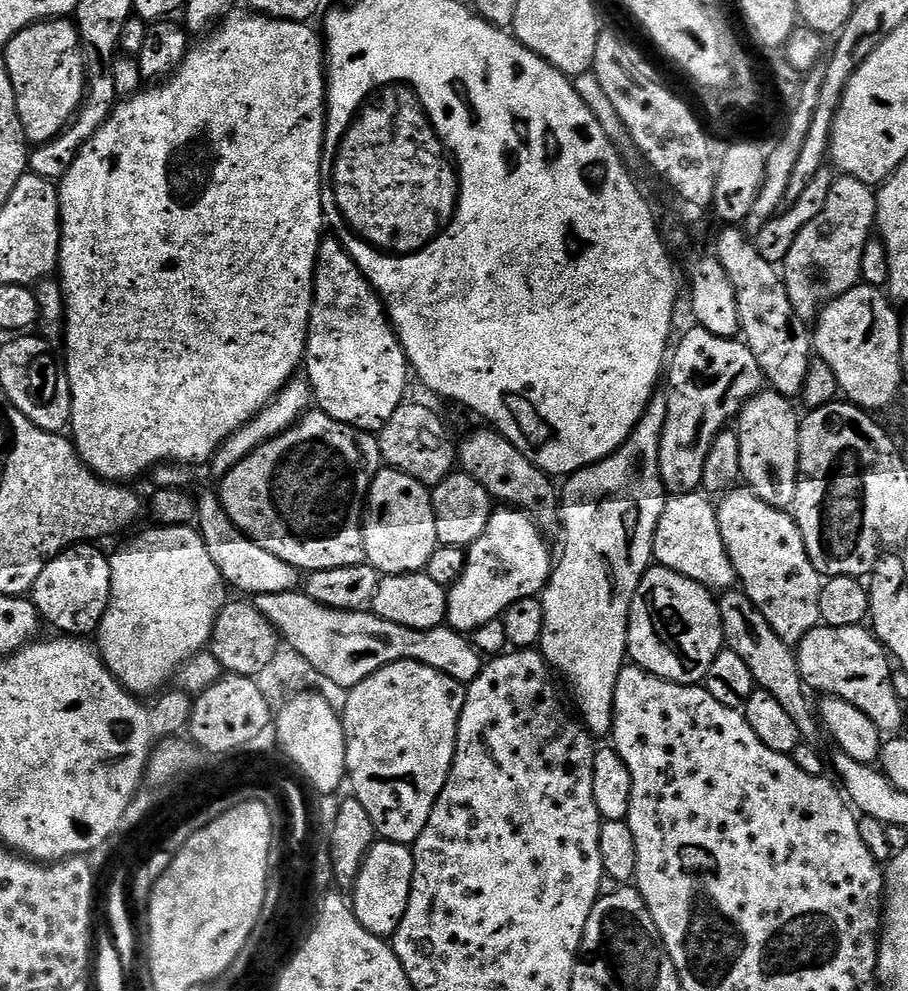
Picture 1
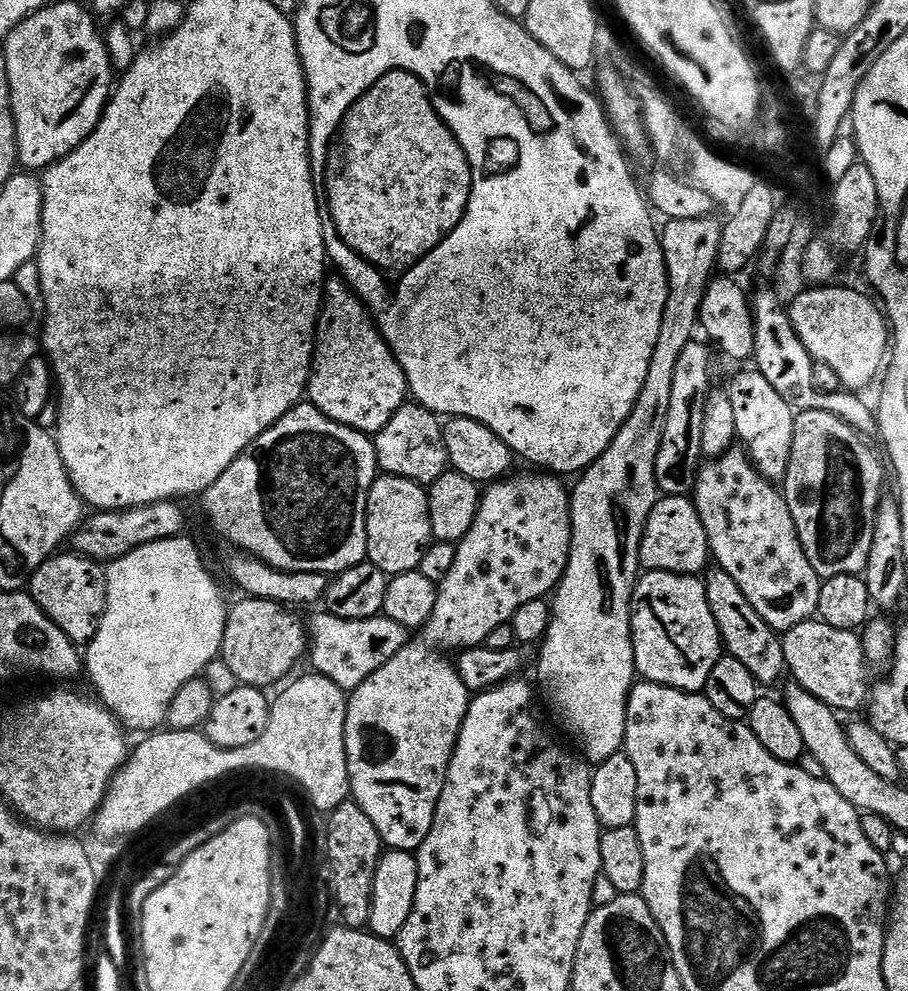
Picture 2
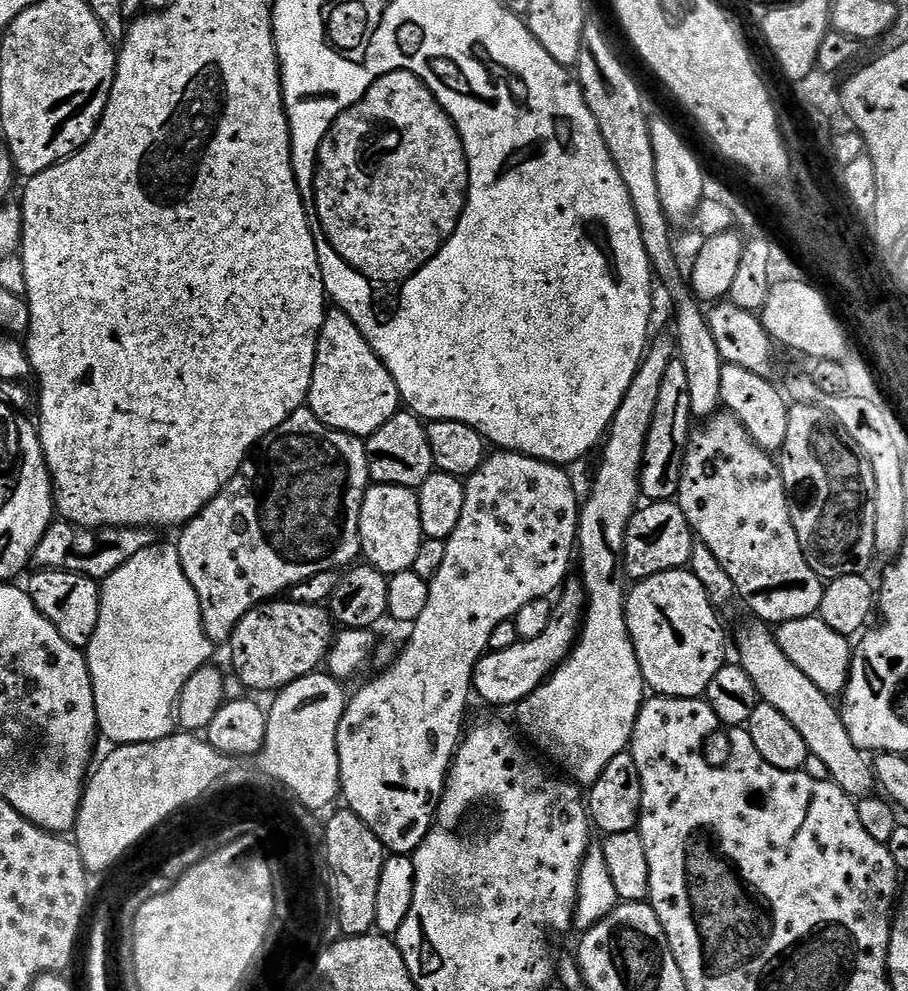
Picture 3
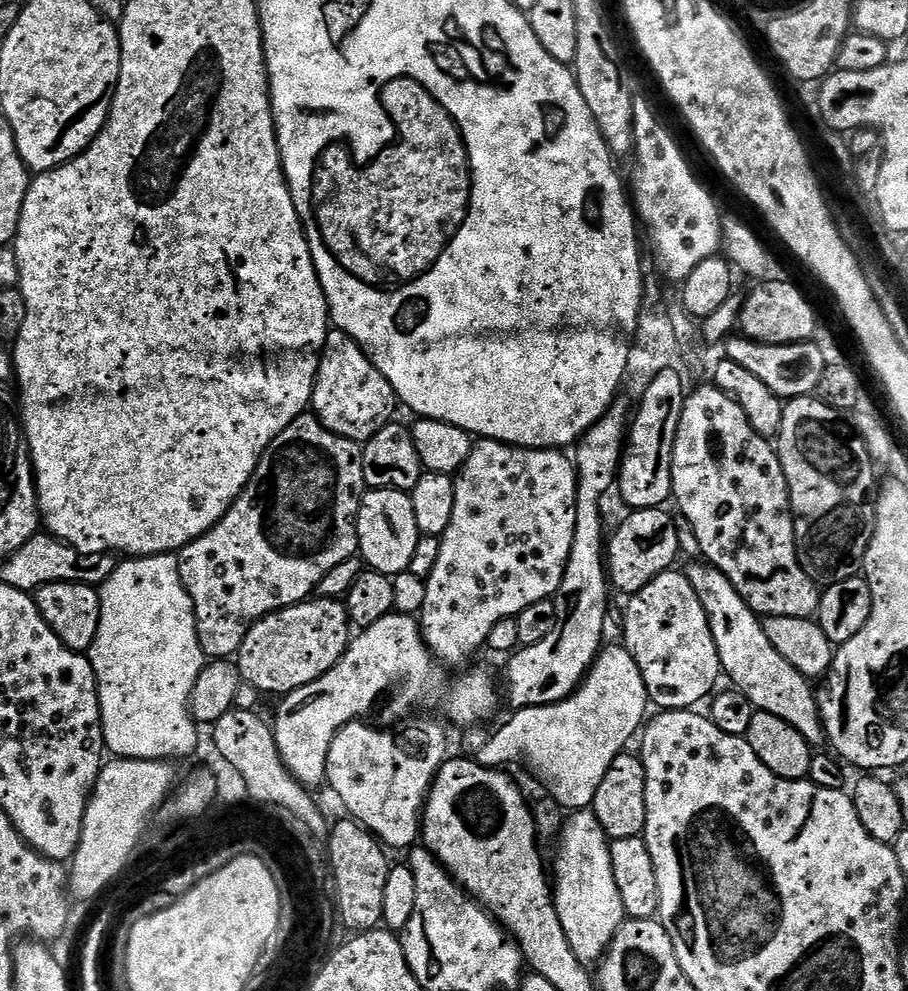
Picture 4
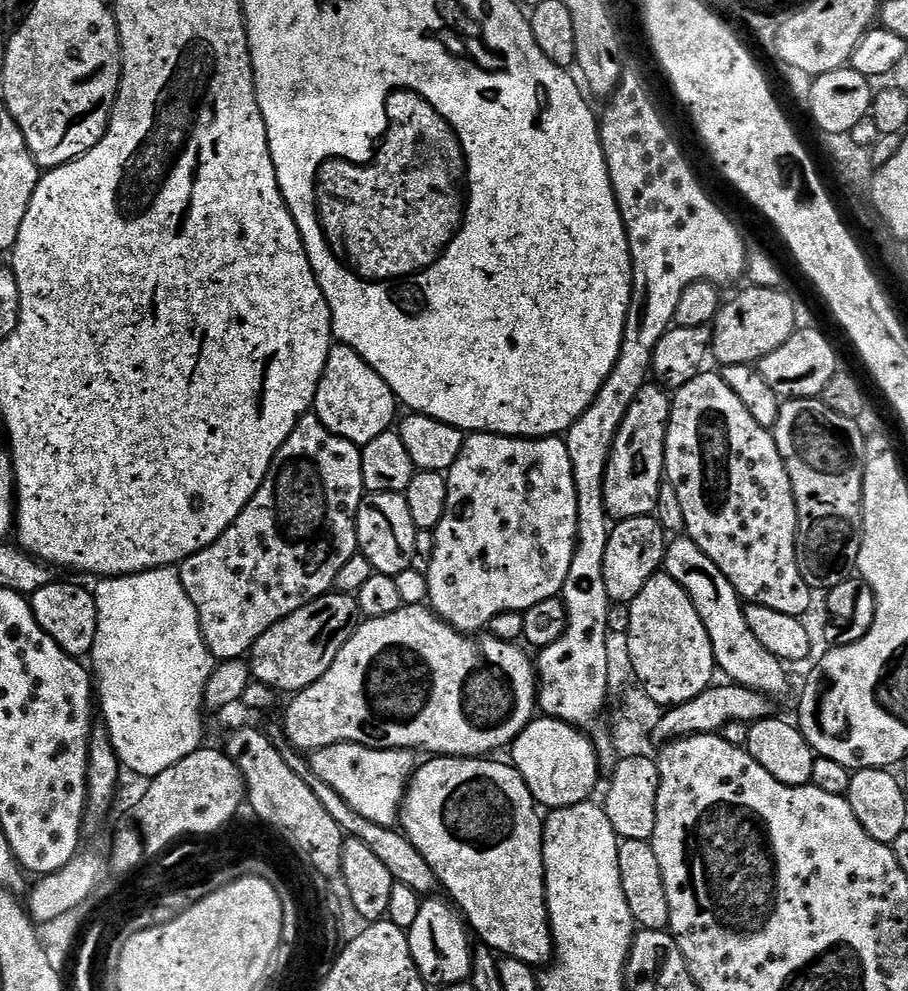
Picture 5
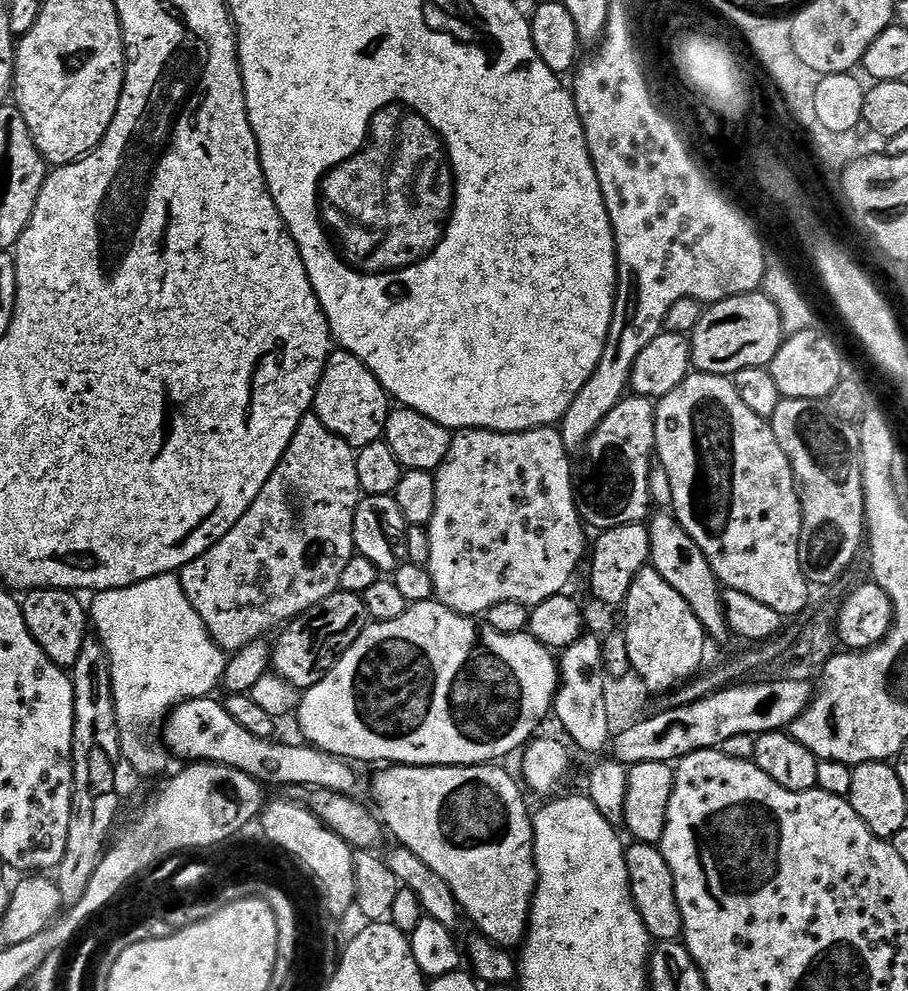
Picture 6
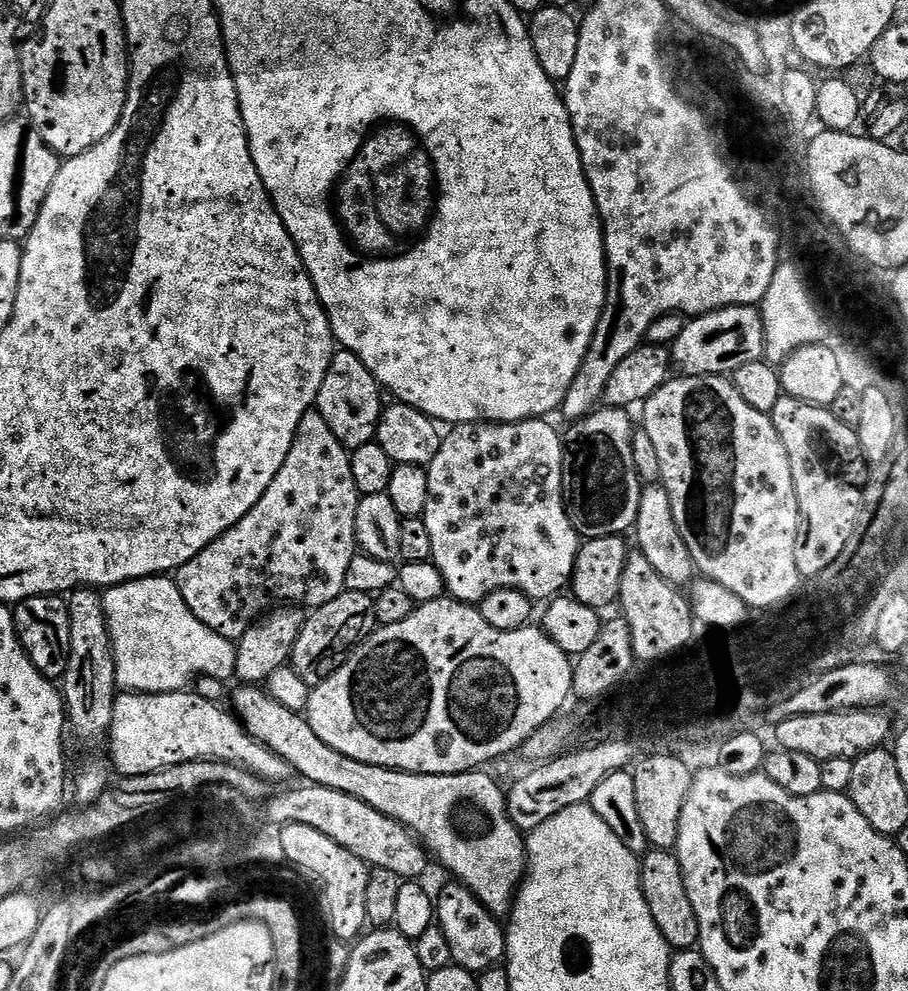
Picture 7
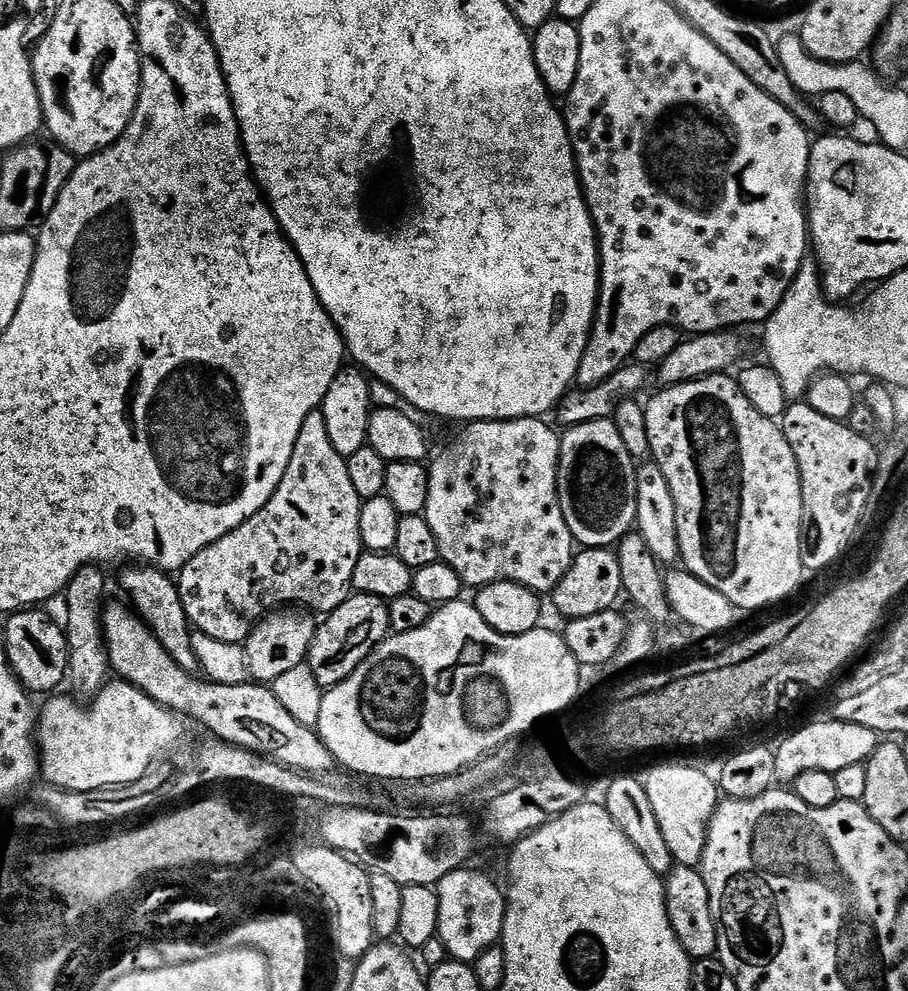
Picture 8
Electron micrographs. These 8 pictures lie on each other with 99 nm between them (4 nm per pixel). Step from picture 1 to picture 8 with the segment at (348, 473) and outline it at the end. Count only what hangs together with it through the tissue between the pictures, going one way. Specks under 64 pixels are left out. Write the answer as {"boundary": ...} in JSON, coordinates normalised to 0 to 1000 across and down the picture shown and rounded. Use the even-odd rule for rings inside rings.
{"boundary":[[[356,415],[343,416],[337,422],[337,426],[333,426],[333,434],[328,434],[328,446],[324,446],[324,458],[319,462],[319,470],[315,470],[315,478],[311,478],[311,486],[302,494],[297,507],[293,507],[293,511],[289,511],[289,515],[284,515],[284,519],[280,519],[271,527],[267,527],[267,531],[253,535],[253,539],[240,543],[240,547],[227,551],[218,559],[214,559],[214,563],[209,563],[209,567],[205,567],[205,571],[198,574],[196,590],[208,631],[221,642],[230,642],[240,648],[250,650],[268,651],[274,640],[278,639],[279,630],[305,612],[322,612],[325,610],[322,609],[325,605],[331,605],[336,609],[331,609],[336,615],[343,616],[345,619],[352,618],[351,620],[367,618],[369,614],[377,612],[377,607],[382,605],[385,600],[390,571],[394,571],[394,563],[399,556],[396,547],[398,508],[394,494],[390,494],[390,490],[385,487],[385,474],[381,461],[372,458],[372,454],[368,454],[368,449],[363,447],[363,437],[359,434],[359,422]]]}

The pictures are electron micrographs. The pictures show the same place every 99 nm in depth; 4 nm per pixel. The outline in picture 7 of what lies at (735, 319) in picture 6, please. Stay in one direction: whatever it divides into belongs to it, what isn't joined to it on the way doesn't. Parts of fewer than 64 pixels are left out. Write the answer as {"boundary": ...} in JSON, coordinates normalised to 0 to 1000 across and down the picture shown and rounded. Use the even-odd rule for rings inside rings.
{"boundary":[[[804,309],[761,320],[754,326],[751,337],[748,337],[746,343],[738,348],[738,354],[739,366],[748,378],[805,380],[816,369],[843,362],[841,323],[837,320],[837,312],[833,309]]]}

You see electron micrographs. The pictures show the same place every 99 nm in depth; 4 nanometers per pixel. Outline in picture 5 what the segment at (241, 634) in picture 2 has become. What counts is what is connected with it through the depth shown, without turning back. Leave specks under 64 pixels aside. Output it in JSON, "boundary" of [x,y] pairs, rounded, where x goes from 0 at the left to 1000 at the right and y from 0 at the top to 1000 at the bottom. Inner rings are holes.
{"boundary":[[[367,595],[350,602],[297,632],[297,636],[280,648],[275,659],[276,685],[297,692],[305,699],[325,700],[340,694],[363,676],[368,664],[372,664],[372,656],[385,648],[398,628],[399,619],[391,600]]]}

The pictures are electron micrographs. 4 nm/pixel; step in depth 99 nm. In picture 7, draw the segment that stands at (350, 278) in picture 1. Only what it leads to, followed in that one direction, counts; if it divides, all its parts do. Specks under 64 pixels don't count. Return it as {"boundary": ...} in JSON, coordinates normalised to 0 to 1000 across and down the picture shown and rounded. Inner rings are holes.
{"boundary":[[[371,353],[366,359],[363,373],[359,373],[359,381],[355,381],[355,394],[350,394],[347,415],[359,422],[359,430],[368,434],[368,442],[377,446],[381,453],[403,450],[414,443],[414,432],[419,429],[421,415],[421,393],[412,377],[403,373],[403,369],[389,355]]]}

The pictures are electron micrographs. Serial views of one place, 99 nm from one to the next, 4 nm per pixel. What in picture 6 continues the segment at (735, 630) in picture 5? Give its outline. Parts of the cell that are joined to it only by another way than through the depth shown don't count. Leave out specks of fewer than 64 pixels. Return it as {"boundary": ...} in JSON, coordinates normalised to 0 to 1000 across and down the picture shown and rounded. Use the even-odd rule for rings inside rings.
{"boundary":[[[727,515],[713,526],[714,538],[716,539],[716,559],[718,564],[716,571],[760,607],[760,616],[764,616],[764,624],[773,628],[776,639],[789,646],[797,646],[804,642],[802,625],[797,619],[797,607],[795,604],[795,590],[793,584],[786,579],[778,559],[756,539],[756,535],[744,526],[743,520]]]}

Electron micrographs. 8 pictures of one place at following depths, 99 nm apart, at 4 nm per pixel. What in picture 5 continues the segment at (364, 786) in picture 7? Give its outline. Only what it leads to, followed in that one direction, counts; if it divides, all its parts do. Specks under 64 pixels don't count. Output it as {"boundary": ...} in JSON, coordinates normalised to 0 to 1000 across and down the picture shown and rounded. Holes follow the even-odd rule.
{"boundary":[[[477,762],[471,768],[464,770],[449,789],[445,802],[445,812],[441,814],[439,835],[450,850],[455,852],[472,871],[480,883],[483,895],[494,900],[497,911],[509,921],[514,935],[522,941],[523,948],[543,962],[552,966],[569,969],[576,973],[599,975],[609,968],[608,942],[604,934],[604,915],[601,914],[601,894],[599,893],[599,827],[590,806],[584,801],[579,789],[574,785],[573,778],[563,770],[555,771],[551,765],[525,765],[523,763],[482,763]]]}

